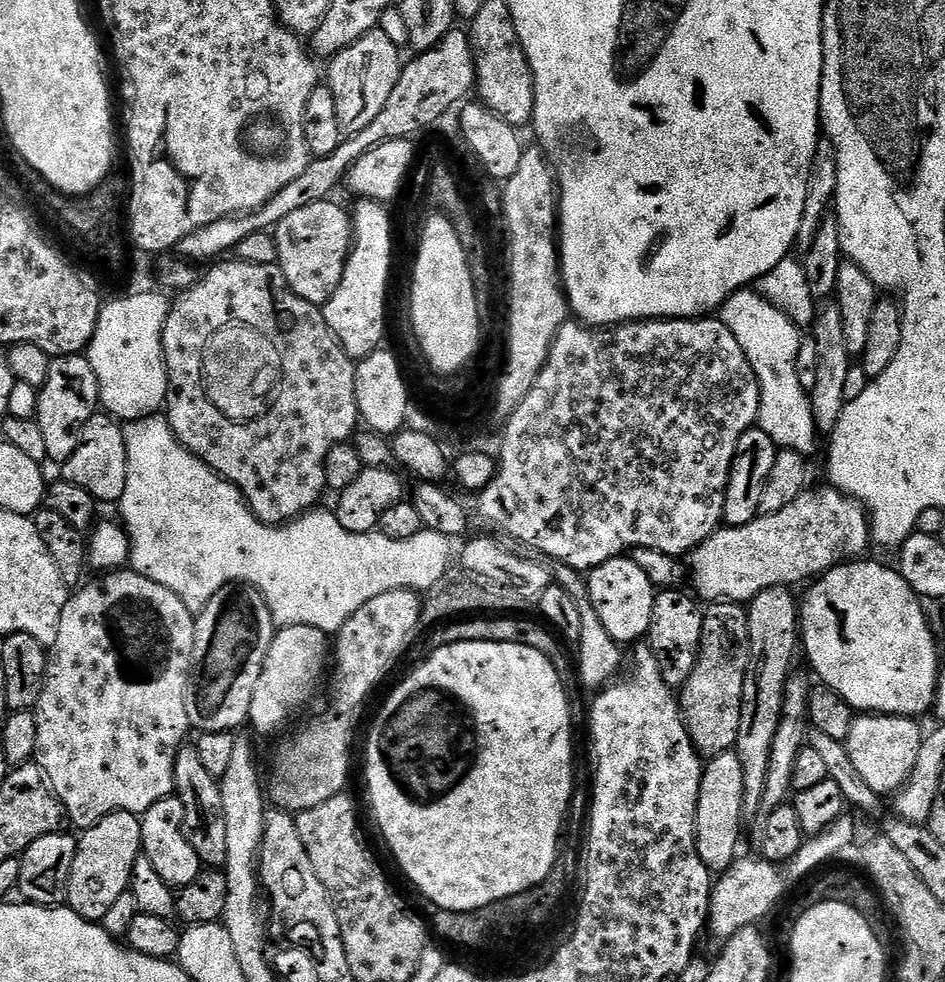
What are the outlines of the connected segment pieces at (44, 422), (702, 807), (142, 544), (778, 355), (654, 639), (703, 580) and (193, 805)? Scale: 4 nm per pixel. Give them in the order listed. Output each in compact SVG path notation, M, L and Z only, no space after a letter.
M87 355L58 356L50 366L50 375L46 378L46 386L38 389L38 414L36 425L42 430L42 438L46 442L46 454L51 463L62 466L78 450L78 442L82 442L82 430L90 418L97 415L101 407L98 374L94 374L94 366L90 366Z
M735 751L718 754L704 764L704 777L698 794L698 814L696 815L696 845L702 862L713 874L722 874L738 859L736 847L740 844L740 820L744 816L744 775L742 762L736 757Z
M153 414L151 416L144 416L142 419L129 421L123 425L123 430L124 437L126 438L128 470L126 474L126 494L122 494L122 498L118 501L118 509L120 508L121 516L119 519L127 531L130 541L131 567L135 571L141 572L144 576L148 576L154 582L166 586L166 590L174 590L174 594L178 594L178 598L182 598L186 602L186 606L193 614L199 613L200 609L207 606L208 600L214 598L214 594L228 584L233 582L237 584L252 584L266 598L266 602L272 611L274 622L280 628L314 626L326 634L336 634L339 633L342 625L351 616L358 614L358 610L362 610L362 606L366 606L366 602L370 602L370 598L378 598L378 594L386 594L390 590L406 590L407 588L411 592L427 594L438 582L438 578L442 578L453 567L454 548L452 552L452 544L454 544L454 540L453 537L446 534L425 530L414 534L414 538L395 540L394 538L386 538L379 530L374 532L351 532L342 526L342 522L338 522L336 513L332 510L328 510L328 512L320 512L321 510L305 512L303 516L296 520L290 520L287 524L263 524L252 513L252 508L244 501L243 492L235 484L230 483L224 476L218 475L207 462L181 443L177 436L174 435L165 415Z
M751 287L740 289L718 309L719 320L727 326L730 334L738 338L738 346L742 346L742 354L750 362L750 366L756 372L756 377L760 383L760 415L758 417L758 427L775 442L777 449L783 450L793 448L795 452L812 454L816 448L818 433L814 414L812 413L812 401L809 393L798 382L796 373L796 359L802 339L801 329L797 328L795 321L791 320L778 306L774 306L765 296L761 296L759 291Z
M684 590L657 591L654 602L654 618L646 637L647 647L651 648L660 667L666 686L680 690L694 666L699 660L699 648L702 642L703 618L705 609L695 595L680 592Z
M813 487L803 492L798 498L794 498L794 502L790 502L790 506L782 506L782 510L769 516L761 514L754 522L746 522L746 526L717 528L715 534L702 541L690 553L690 584L692 580L696 587L695 595L704 602L747 602L767 588L796 586L799 580L811 581L823 576L837 564L863 557L867 553L864 551L868 544L870 545L870 521L863 504L834 487L823 487Z
M194 746L181 748L174 762L174 774L176 775L175 795L180 797L184 807L186 842L194 846L194 854L198 854L201 865L223 869L226 854L226 814L222 810L222 790L219 780L215 780L206 770Z

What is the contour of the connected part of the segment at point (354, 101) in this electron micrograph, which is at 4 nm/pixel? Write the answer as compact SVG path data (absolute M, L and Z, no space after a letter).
M377 26L373 32L367 32L358 42L346 46L346 50L331 57L332 64L326 68L326 84L334 94L334 103L338 110L338 126L345 137L358 134L365 126L370 126L390 99L394 86L398 86L402 59L401 49Z

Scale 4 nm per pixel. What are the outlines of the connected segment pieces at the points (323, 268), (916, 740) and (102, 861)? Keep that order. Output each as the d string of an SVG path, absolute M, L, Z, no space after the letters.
M329 198L310 206L302 206L302 210L286 214L286 218L282 218L282 222L274 229L278 263L290 290L294 290L298 298L306 298L306 302L317 306L323 306L334 294L334 290L338 290L346 270L348 253L354 243L349 209L344 209L334 201Z
M860 714L853 719L846 747L850 762L862 774L866 786L881 794L895 794L907 784L918 762L920 747L924 745L925 733L910 716L885 716L883 714Z
M111 812L102 817L94 826L83 829L76 841L74 866L70 866L70 882L68 883L67 907L74 909L82 918L93 922L103 921L106 910L123 894L129 891L132 882L134 862L142 854L142 826L140 816L135 812Z

